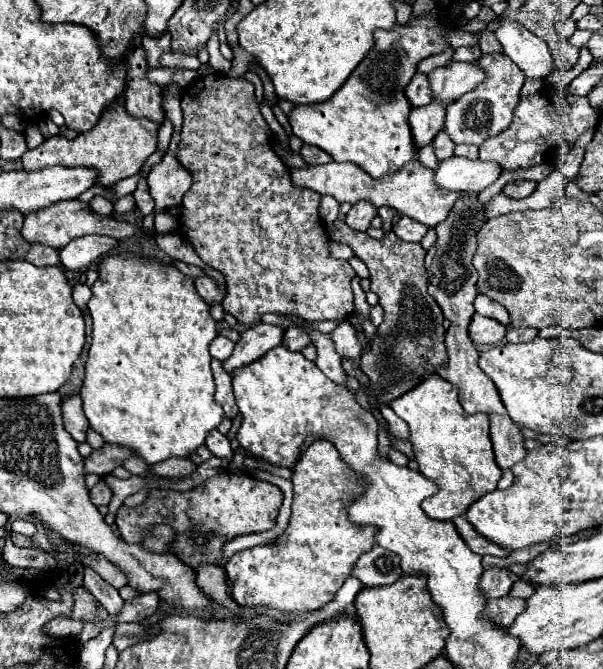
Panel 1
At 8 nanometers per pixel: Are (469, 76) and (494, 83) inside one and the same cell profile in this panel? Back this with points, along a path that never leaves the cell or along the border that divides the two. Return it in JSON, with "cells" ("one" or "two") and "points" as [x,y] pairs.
{"cells":"two","points":[[446,106],[460,99],[462,95],[473,91],[484,81],[485,71],[480,66],[477,66],[476,63]]}

